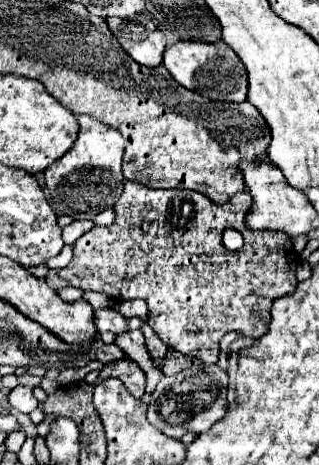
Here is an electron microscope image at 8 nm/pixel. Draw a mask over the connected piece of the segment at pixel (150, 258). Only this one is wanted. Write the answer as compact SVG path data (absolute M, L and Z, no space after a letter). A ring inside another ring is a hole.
M127 181L127 183L125 183L125 191L123 191L123 195L119 197L119 201L117 201L117 205L115 205L117 217L115 217L113 225L109 225L109 227L93 227L93 229L87 231L83 237L79 237L79 239L73 243L73 259L71 259L71 263L69 263L67 267L63 267L63 269L49 269L45 281L47 281L47 285L53 287L53 289L61 289L61 287L71 285L71 287L77 287L77 289L83 289L83 291L85 291L85 289L103 291L103 293L107 293L107 295L109 295L111 299L115 299L115 301L125 301L125 299L137 299L137 297L141 297L141 299L145 299L147 305L149 305L149 319L147 319L147 323L151 325L151 329L153 329L169 347L173 347L175 351L179 351L179 353L183 353L183 355L187 355L187 357L195 357L195 359L203 361L205 365L215 365L217 359L219 359L219 351L221 351L221 349L219 349L219 343L221 343L221 337L223 337L225 333L237 331L237 333L241 333L243 337L257 339L259 335L263 335L263 331L267 331L267 319L269 319L269 309L271 309L273 299L277 299L279 295L287 295L287 293L291 293L291 291L297 287L295 269L297 269L299 257L297 257L295 249L293 249L291 237L283 231L265 231L265 229L263 229L263 231L251 231L251 229L247 227L247 223L245 223L245 217L247 217L251 205L253 205L253 199L251 199L251 195L249 195L247 191L241 191L239 195L233 195L233 199L227 201L225 205L215 205L215 203L211 203L205 195L199 195L197 191L183 191L183 189L167 189L167 191L161 191L161 189L149 189L149 187L145 187L145 185L141 185L141 183L135 183L135 181ZM227 227L237 229L237 231L243 233L243 237L245 237L245 245L243 245L239 251L235 251L235 253L231 253L231 251L225 249L225 245L223 245L223 231L225 231ZM189 323L193 323L193 325L197 325L197 327L201 329L199 335L189 335L189 333L185 331L185 325L189 325Z

